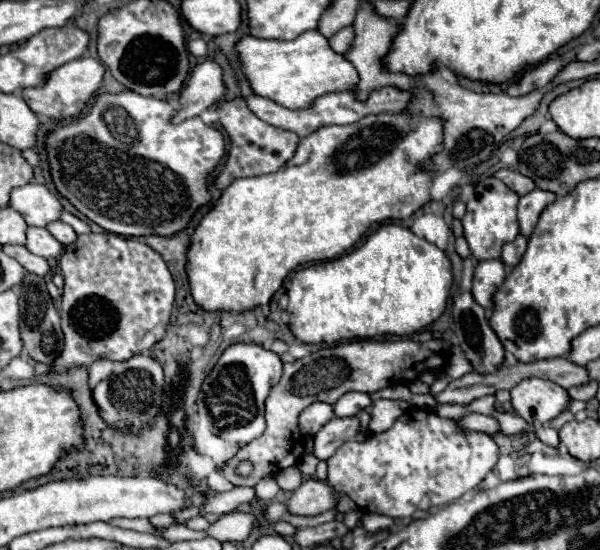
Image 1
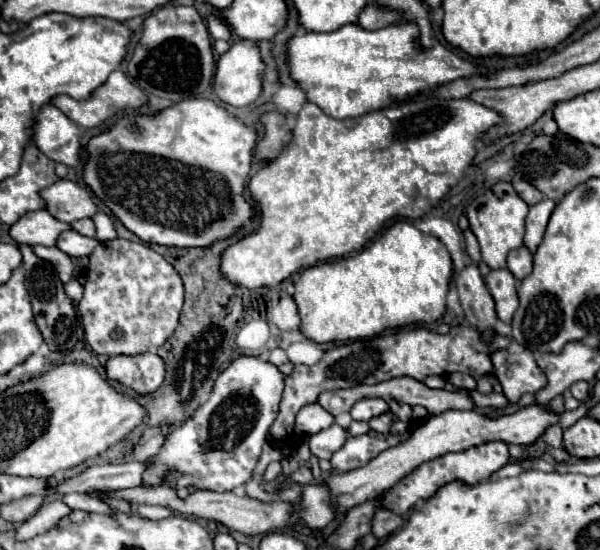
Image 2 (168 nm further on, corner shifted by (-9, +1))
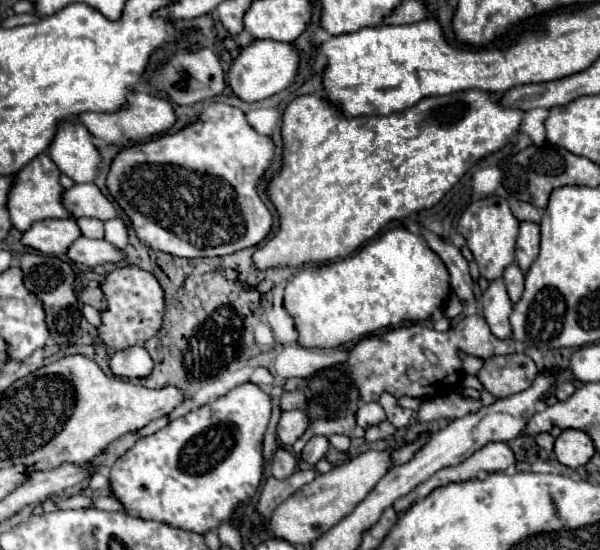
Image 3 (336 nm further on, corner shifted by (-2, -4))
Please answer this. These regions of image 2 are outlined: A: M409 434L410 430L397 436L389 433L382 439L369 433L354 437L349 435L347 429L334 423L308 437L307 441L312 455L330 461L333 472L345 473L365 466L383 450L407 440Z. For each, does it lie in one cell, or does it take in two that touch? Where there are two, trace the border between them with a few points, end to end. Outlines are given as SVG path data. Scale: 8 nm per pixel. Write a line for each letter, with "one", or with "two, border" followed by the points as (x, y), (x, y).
A: two, border (349, 435), (332, 454), (329, 458), (330, 460)

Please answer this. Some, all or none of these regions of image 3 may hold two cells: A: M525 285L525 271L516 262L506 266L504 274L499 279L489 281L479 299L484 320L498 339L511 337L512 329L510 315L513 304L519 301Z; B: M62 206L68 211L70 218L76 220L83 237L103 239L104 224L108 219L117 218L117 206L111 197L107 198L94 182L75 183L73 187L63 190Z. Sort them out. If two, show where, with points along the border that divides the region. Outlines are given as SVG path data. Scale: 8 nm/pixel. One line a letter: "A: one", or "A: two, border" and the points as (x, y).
A: two, border (501, 277), (507, 294), (513, 303)
B: two, border (76, 220), (80, 216), (90, 216), (103, 221)

